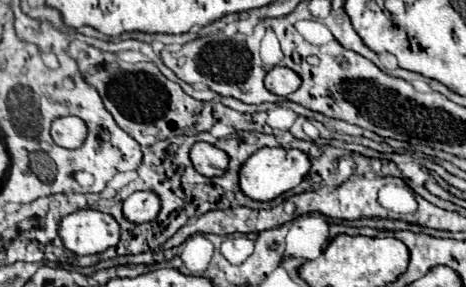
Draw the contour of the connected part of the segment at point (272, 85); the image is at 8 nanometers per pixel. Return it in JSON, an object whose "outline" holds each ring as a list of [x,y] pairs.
{"outline":[[[273,67],[265,75],[265,87],[279,97],[285,97],[285,95],[293,93],[299,85],[301,85],[299,75],[291,69],[287,69],[287,67]]]}

